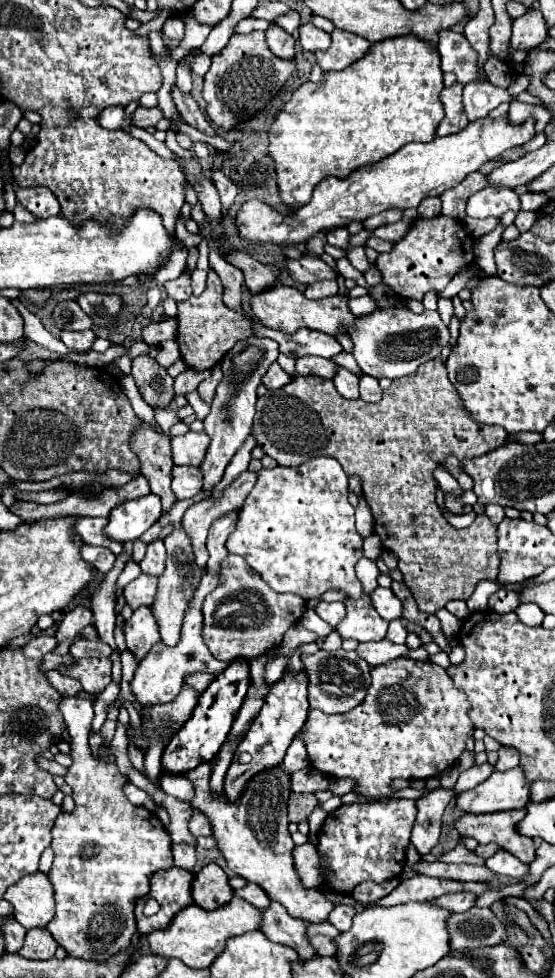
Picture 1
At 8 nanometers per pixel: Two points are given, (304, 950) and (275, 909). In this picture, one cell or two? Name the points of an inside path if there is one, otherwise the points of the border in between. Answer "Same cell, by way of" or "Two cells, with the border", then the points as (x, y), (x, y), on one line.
Same cell, by way of (303, 948)

